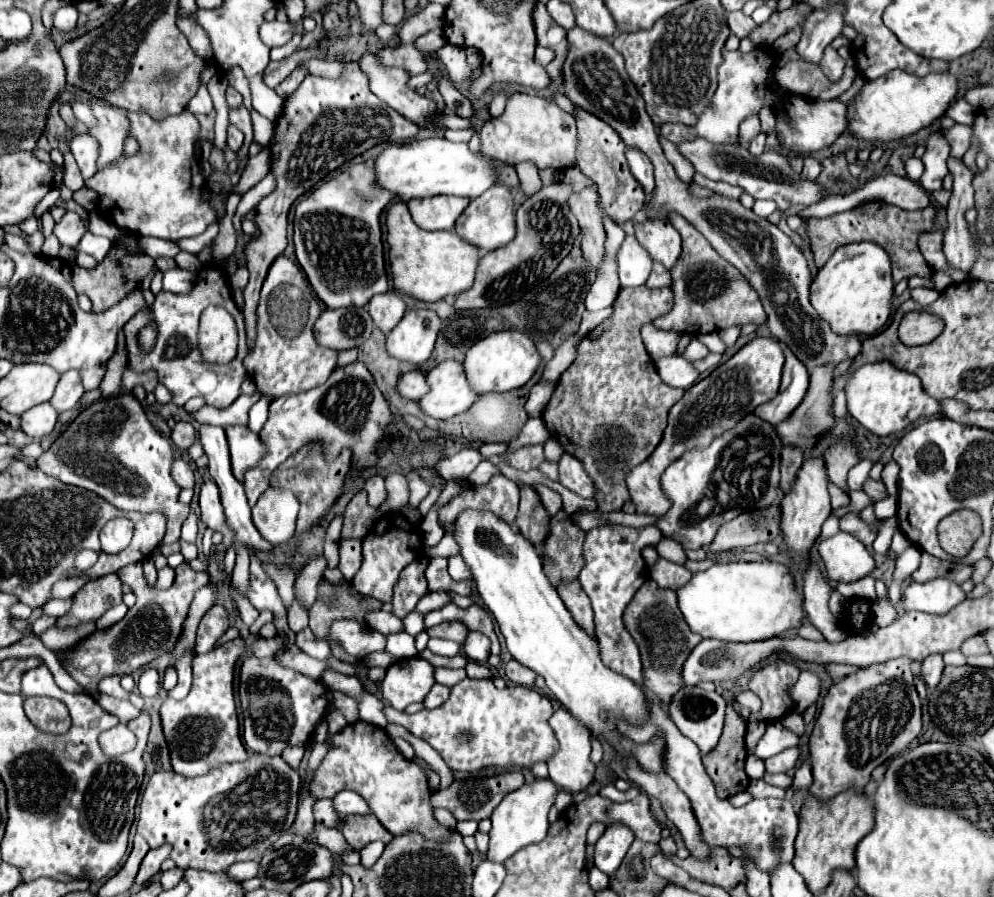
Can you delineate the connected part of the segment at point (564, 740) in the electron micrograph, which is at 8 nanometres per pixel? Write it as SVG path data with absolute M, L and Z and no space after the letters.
M559 708L549 718L549 726L553 728L555 738L559 742L559 750L547 760L549 778L555 784L559 784L563 790L571 792L571 794L583 792L593 782L593 776L595 776L595 766L593 766L593 762L589 758L589 752L591 752L591 736L589 736L589 730L581 728L581 724L577 724L577 720L573 720L573 716L569 716L569 712L565 712L563 708Z

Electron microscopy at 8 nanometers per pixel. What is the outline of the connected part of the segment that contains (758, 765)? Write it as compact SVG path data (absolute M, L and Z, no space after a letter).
M747 756L745 772L747 772L749 778L763 778L763 774L765 774L763 760L759 760L759 758L755 758L755 756Z

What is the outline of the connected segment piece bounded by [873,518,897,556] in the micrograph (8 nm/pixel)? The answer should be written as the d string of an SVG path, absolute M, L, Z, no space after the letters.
M891 518L891 520L887 520L885 524L883 524L883 528L879 530L879 534L877 534L877 538L875 538L875 542L873 542L873 550L877 552L877 554L887 554L887 550L889 550L889 546L891 546L891 538L893 538L893 532L895 532L895 526L897 526L897 522L895 522L895 518Z

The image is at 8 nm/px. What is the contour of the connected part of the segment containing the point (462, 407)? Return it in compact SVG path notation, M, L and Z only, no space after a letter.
M445 360L437 364L427 374L427 382L431 390L419 400L419 406L425 414L439 420L467 412L467 408L473 406L473 400L479 396L473 392L473 388L469 388L469 382L465 380L465 368L457 360Z

